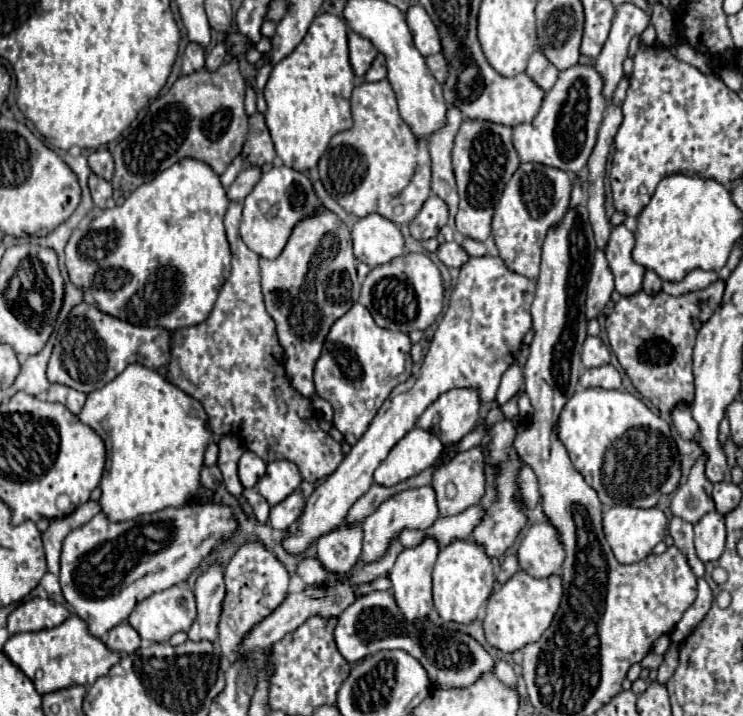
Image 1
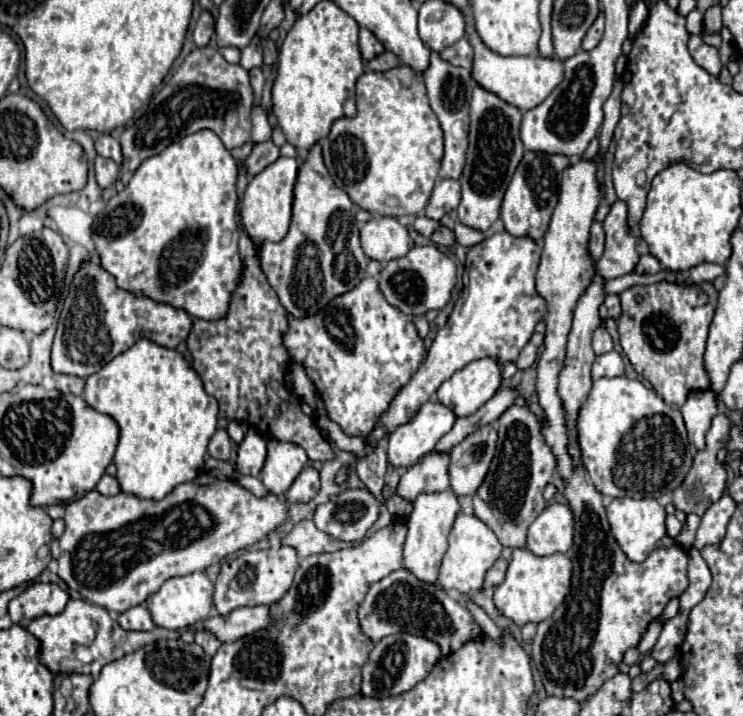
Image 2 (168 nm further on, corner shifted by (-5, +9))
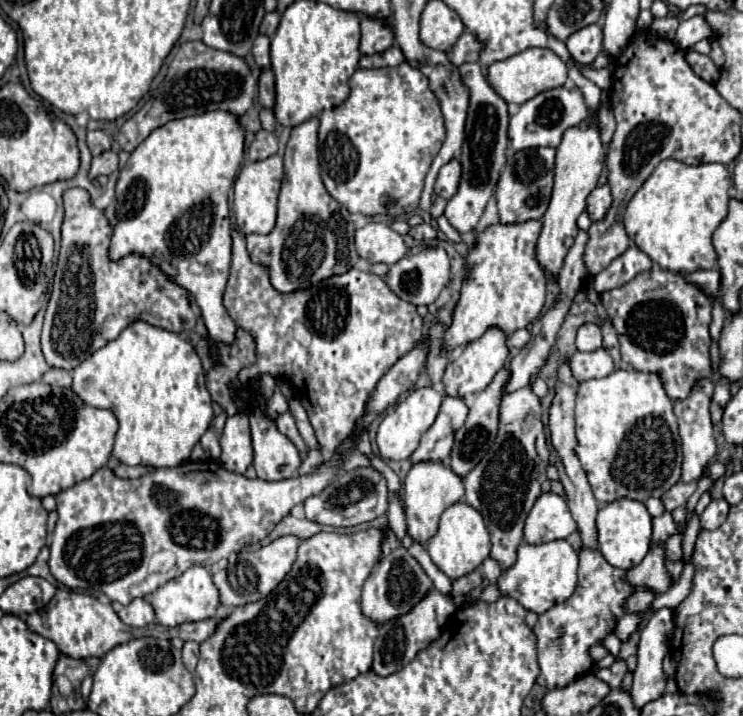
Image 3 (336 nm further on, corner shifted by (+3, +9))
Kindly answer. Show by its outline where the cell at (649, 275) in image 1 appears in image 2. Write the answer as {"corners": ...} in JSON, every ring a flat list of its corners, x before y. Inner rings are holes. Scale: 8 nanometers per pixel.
{"corners":[[646,253,646,255,640,255,640,261,638,261,638,265,634,267,634,273,654,275,654,273,658,273,660,269,662,269,662,267,660,267,660,261,658,261,654,255]]}

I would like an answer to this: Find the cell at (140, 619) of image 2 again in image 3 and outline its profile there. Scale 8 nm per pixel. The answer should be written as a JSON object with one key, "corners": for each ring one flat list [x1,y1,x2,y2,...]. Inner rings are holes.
{"corners":[[134,599,118,611,118,617,130,627,146,627,154,623,154,609,146,599]]}

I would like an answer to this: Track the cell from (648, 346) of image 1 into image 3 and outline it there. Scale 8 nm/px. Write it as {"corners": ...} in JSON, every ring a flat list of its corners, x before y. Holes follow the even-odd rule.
{"corners":[[650,269,630,283,602,293,600,301,618,331,622,361,638,371,656,373,672,401,688,397,696,381,710,377,710,297,680,273]]}

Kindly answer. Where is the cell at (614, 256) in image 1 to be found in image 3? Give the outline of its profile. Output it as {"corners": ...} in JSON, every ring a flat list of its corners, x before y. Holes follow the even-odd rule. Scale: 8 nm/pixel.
{"corners":[[602,185,602,187,596,187,590,197,588,197,588,215,592,221,602,221,606,217,606,211,610,209,610,203,612,203,612,193,610,193,610,187,608,185]]}

